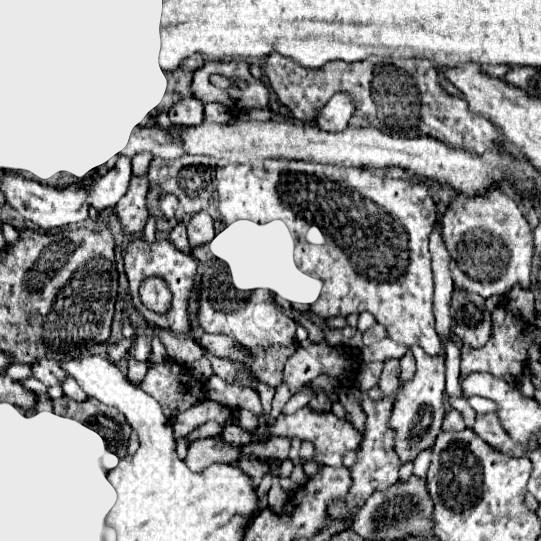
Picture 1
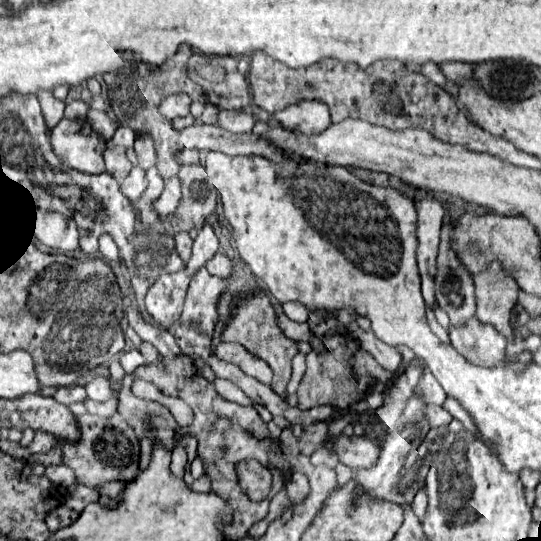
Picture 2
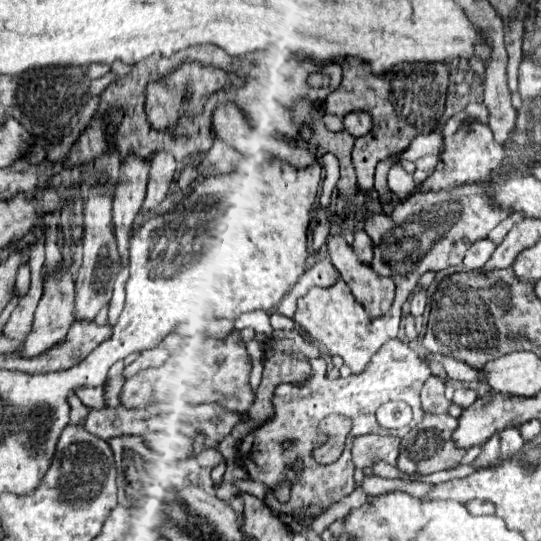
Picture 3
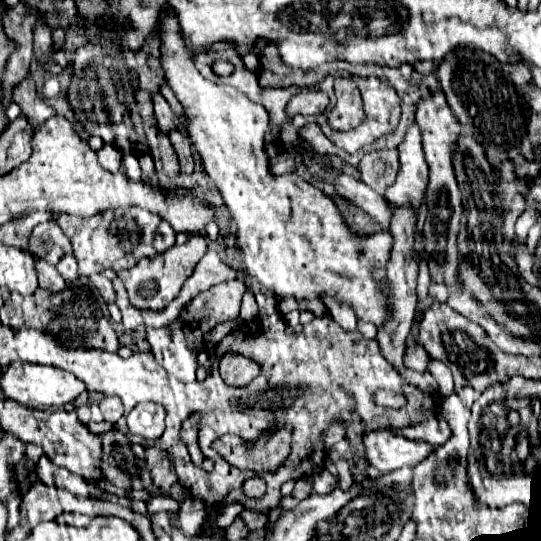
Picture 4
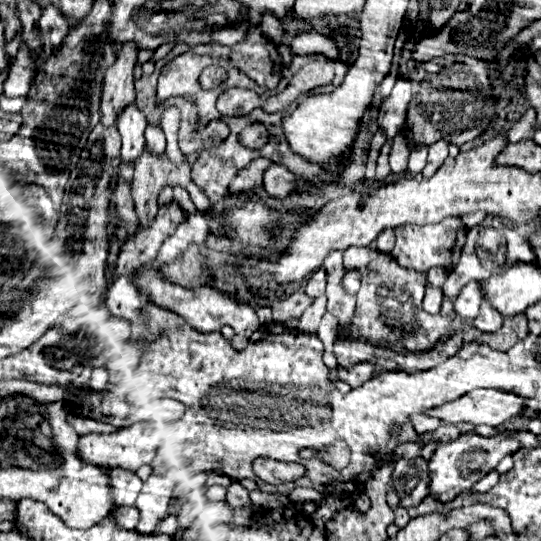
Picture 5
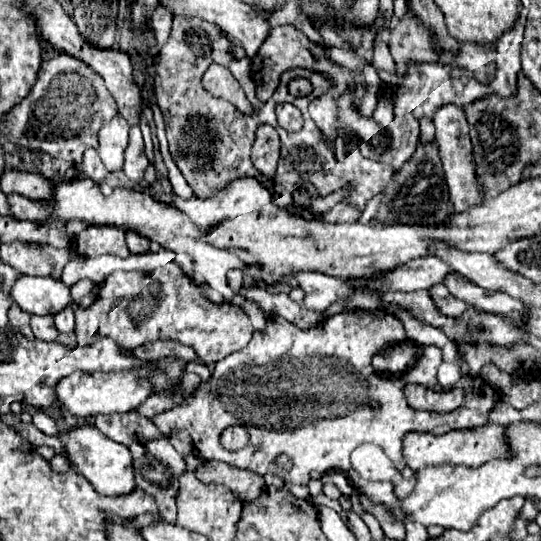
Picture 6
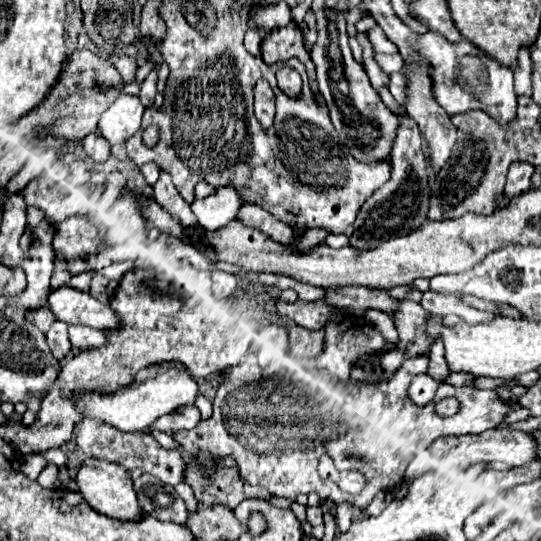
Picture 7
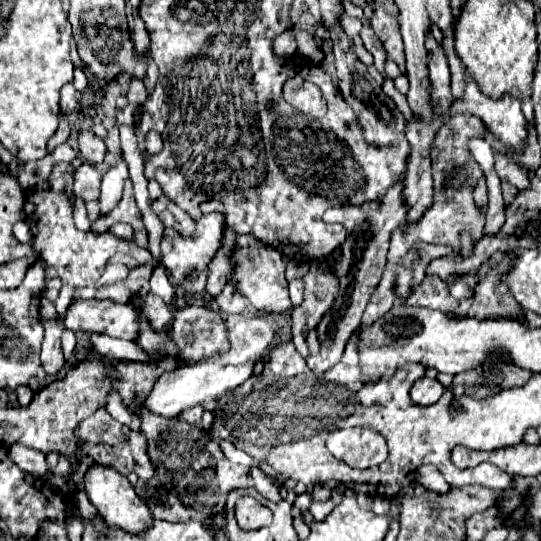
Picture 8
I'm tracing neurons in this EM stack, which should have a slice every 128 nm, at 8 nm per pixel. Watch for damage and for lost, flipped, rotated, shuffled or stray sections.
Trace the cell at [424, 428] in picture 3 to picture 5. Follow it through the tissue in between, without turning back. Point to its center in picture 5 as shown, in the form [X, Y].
[409, 484]

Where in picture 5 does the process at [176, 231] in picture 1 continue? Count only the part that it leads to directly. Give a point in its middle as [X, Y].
[385, 241]

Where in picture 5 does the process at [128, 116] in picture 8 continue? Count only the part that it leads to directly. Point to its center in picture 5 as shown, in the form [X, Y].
[416, 159]

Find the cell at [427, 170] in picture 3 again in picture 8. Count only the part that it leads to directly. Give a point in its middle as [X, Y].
[94, 150]

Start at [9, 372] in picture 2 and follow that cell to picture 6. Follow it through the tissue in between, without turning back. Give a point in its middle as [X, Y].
[82, 394]

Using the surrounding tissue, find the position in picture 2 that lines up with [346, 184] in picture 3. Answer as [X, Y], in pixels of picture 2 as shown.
[192, 189]

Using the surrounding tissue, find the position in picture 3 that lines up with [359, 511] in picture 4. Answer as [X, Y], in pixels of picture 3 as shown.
[175, 513]

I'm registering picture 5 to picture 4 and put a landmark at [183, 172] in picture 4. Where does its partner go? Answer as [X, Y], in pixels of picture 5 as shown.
[365, 177]

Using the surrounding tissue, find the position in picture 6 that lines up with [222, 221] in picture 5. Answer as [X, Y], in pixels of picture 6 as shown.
[326, 208]

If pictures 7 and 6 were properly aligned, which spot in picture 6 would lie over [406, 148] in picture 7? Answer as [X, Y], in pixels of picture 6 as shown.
[420, 140]

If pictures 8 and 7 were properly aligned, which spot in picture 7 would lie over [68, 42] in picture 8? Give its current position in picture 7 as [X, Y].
[71, 39]

